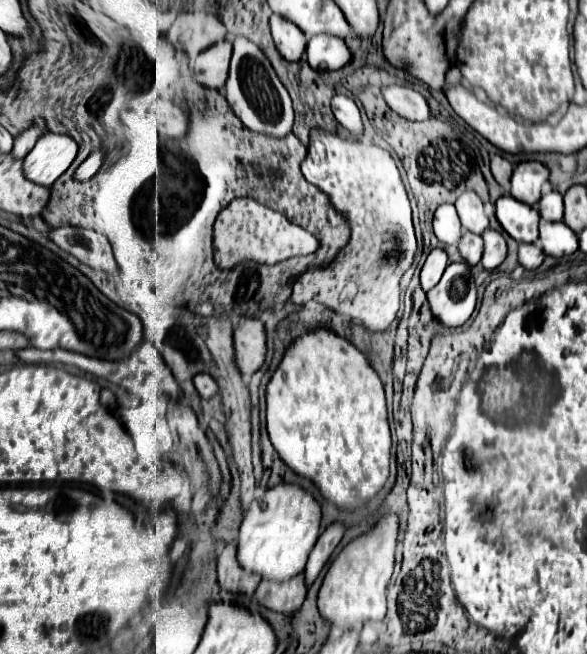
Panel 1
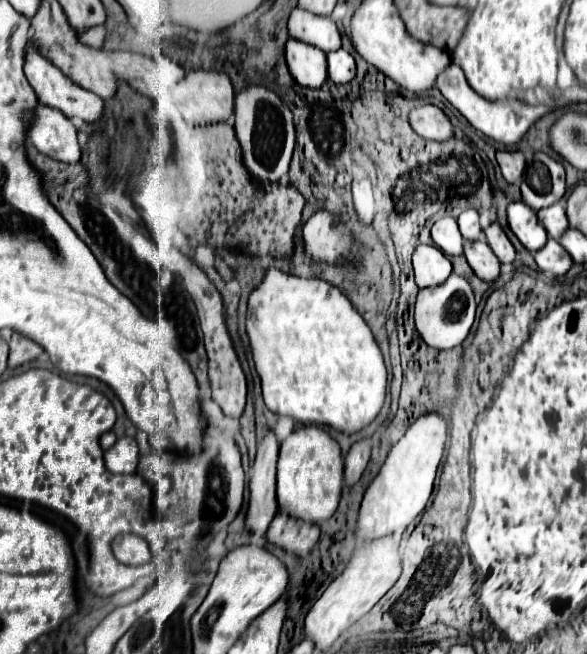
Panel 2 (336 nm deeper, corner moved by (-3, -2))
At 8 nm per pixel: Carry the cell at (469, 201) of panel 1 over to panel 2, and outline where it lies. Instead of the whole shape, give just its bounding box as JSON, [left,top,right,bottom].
[458,209,480,241]

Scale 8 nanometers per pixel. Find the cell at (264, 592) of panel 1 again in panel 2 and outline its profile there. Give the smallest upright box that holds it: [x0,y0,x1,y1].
[268,511,320,555]

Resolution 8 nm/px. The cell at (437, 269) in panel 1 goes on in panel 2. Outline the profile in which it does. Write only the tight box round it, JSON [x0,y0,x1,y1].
[412,245,452,287]

